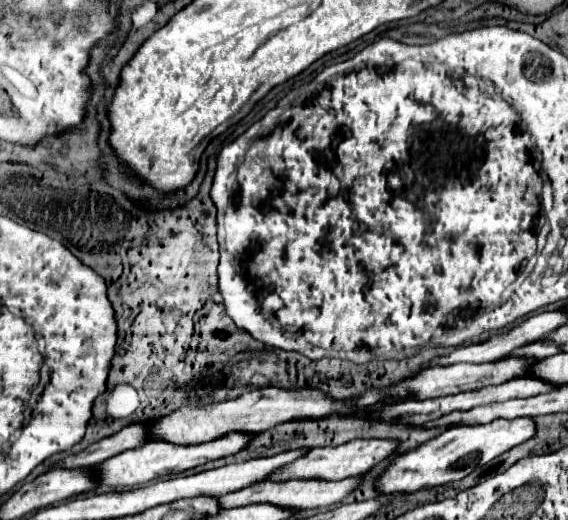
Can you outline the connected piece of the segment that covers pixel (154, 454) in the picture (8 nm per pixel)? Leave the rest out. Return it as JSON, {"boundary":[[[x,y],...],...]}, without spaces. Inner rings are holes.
{"boundary":[[[230,431],[228,435],[220,435],[212,441],[204,441],[204,443],[196,443],[196,445],[176,445],[170,441],[148,441],[144,447],[132,449],[132,451],[124,451],[120,455],[110,457],[108,461],[100,463],[100,483],[104,485],[126,485],[126,487],[136,487],[136,485],[146,485],[152,479],[164,477],[164,475],[176,475],[182,473],[186,469],[198,467],[198,465],[206,465],[208,461],[216,461],[228,455],[234,455],[242,449],[246,449],[252,441],[254,441],[254,433],[248,431]]]}

